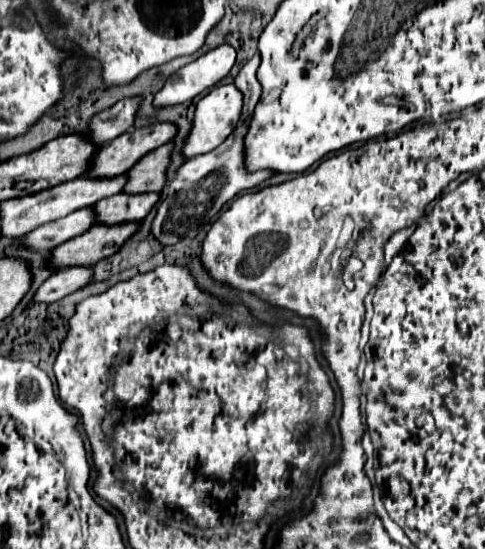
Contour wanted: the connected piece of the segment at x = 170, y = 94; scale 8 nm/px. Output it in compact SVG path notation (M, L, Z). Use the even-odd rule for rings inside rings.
M227 43L217 49L201 55L193 63L175 71L155 95L153 107L169 107L195 99L205 89L217 85L223 77L229 75L235 63L235 49Z

